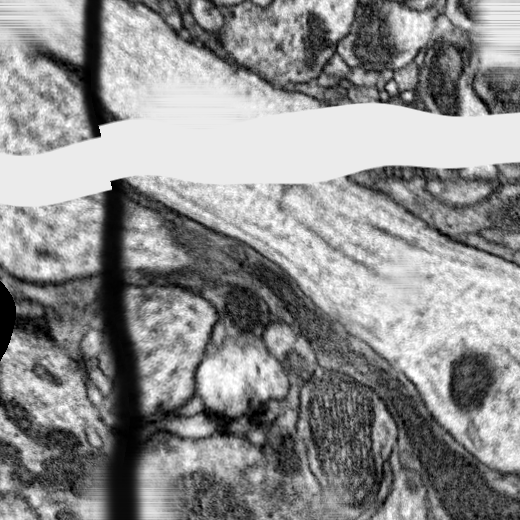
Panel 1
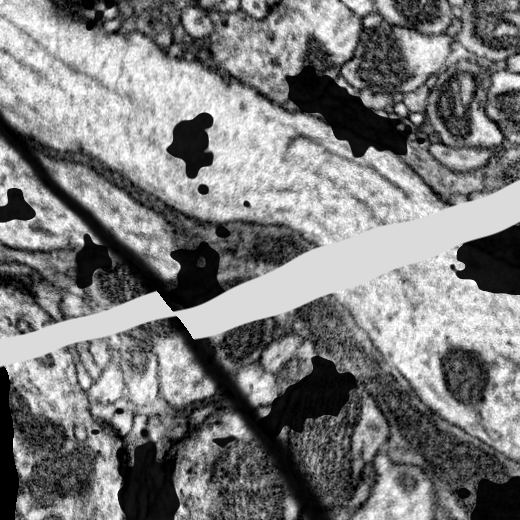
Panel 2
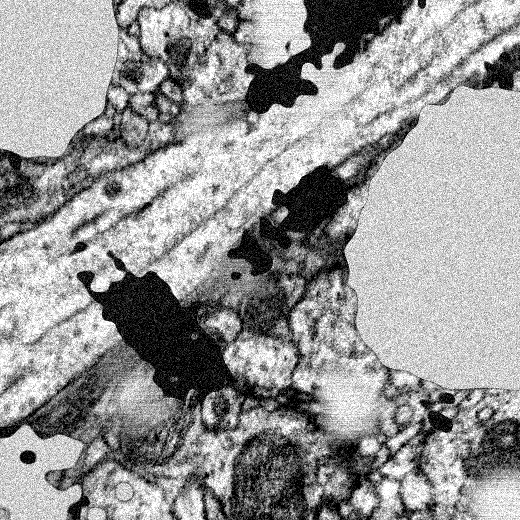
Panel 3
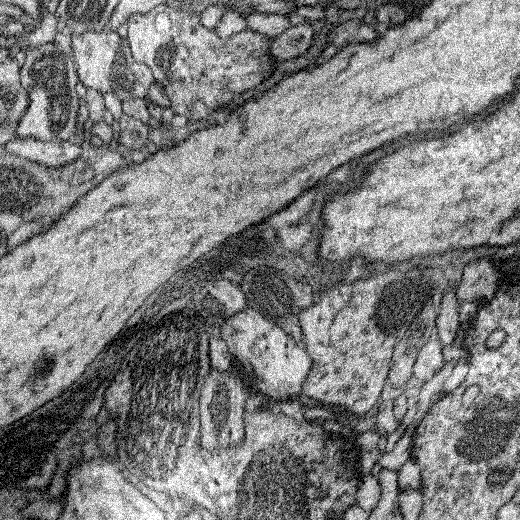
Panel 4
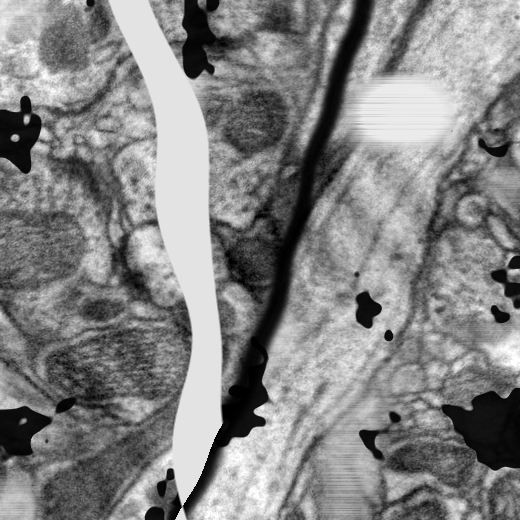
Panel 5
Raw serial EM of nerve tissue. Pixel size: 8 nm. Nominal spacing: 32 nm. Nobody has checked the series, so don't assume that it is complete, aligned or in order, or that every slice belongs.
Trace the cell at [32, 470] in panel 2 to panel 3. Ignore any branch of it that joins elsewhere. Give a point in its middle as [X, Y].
[488, 470]

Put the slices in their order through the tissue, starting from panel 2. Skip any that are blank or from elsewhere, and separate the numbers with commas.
2, 1, 5, 4, 3

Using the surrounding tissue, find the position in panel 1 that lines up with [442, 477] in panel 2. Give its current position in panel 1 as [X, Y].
[433, 485]

